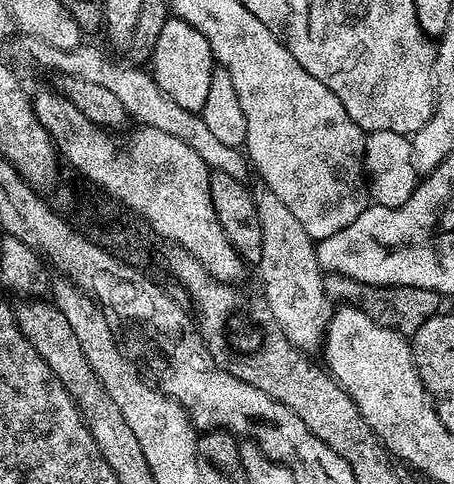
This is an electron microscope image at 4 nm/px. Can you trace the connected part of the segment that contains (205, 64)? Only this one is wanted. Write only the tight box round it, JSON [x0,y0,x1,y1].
[151,16,215,112]

